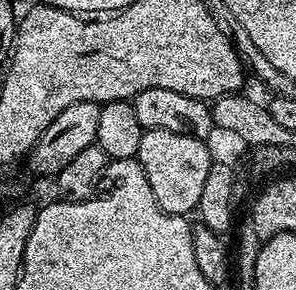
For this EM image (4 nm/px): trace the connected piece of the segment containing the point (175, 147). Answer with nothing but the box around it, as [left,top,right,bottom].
[136,129,212,215]

